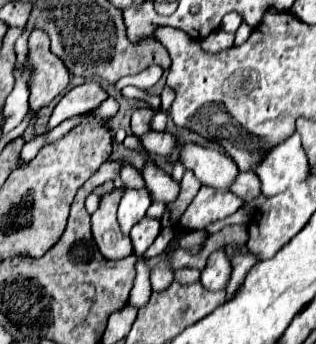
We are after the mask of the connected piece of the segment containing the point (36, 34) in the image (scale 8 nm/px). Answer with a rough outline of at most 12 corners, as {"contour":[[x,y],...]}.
{"contour":[[50,38],[28,40],[34,78],[30,108],[48,106],[68,88],[70,74],[50,52]]}

